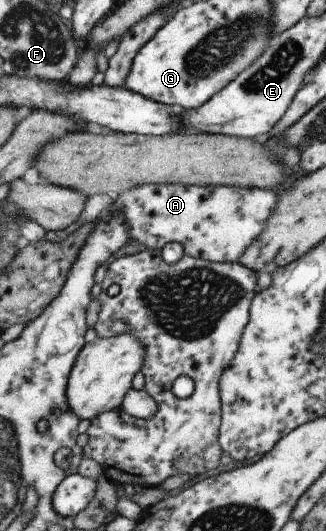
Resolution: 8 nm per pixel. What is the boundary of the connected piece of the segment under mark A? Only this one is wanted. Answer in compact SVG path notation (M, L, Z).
M164 183L125 190L110 210L123 213L123 224L131 234L129 240L138 241L146 249L161 250L175 242L193 258L241 263L243 254L266 232L267 223L277 208L278 195L269 189Z

